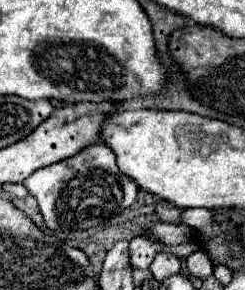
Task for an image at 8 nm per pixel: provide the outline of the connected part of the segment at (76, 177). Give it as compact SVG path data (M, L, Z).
M104 143L88 145L76 157L34 171L24 185L36 197L40 213L52 231L84 231L124 213L136 199L138 187L120 173L112 149Z

